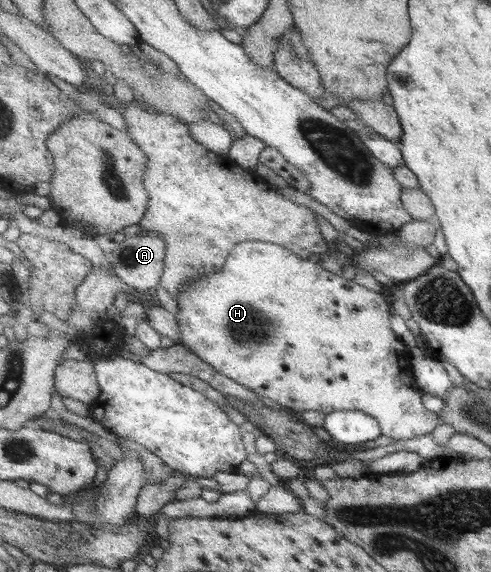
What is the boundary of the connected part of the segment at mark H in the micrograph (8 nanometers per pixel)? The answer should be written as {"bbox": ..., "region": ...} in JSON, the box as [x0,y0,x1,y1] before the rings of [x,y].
{"bbox":[175,242,442,440],"region":[[[244,242],[244,244],[240,244],[238,250],[232,252],[232,258],[228,258],[226,266],[220,272],[208,274],[204,278],[194,279],[183,284],[183,288],[177,294],[177,308],[179,311],[175,318],[179,338],[186,348],[189,348],[204,362],[208,362],[222,375],[251,388],[281,409],[298,414],[311,410],[326,414],[341,410],[363,410],[379,420],[382,435],[395,440],[420,438],[424,434],[430,434],[442,423],[441,416],[428,410],[424,404],[423,394],[417,385],[411,363],[411,351],[406,347],[403,339],[396,336],[392,330],[392,324],[390,324],[392,304],[388,304],[382,294],[360,286],[360,284],[341,277],[339,274],[334,274],[323,266],[312,262],[309,258],[300,258],[299,255],[284,248],[283,245],[270,244],[270,242]]]}

